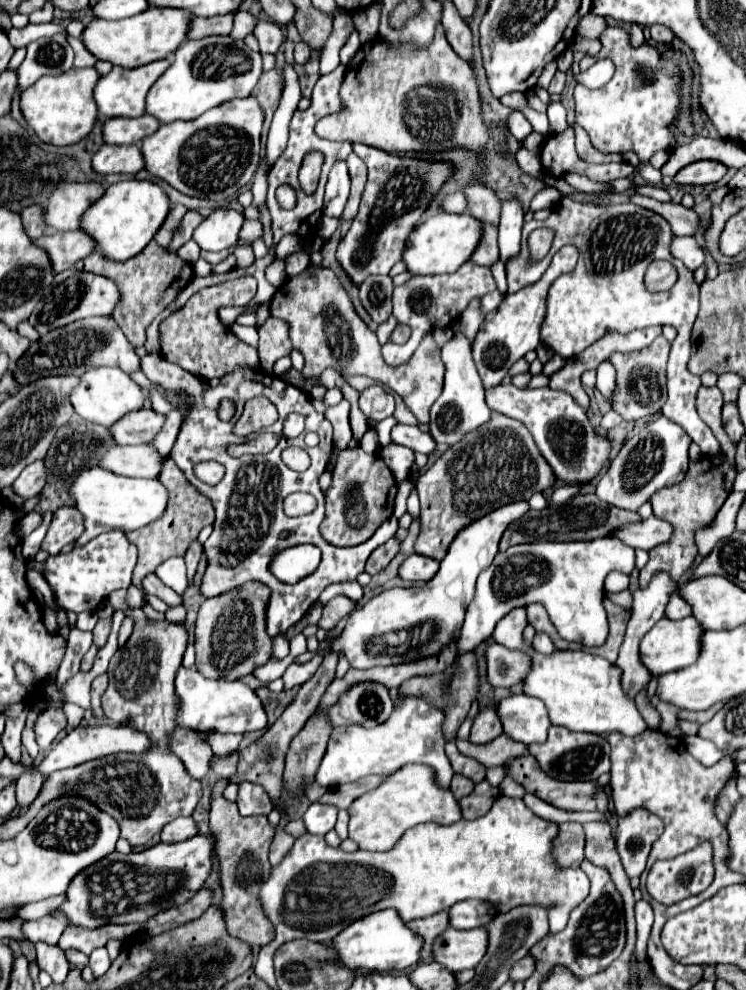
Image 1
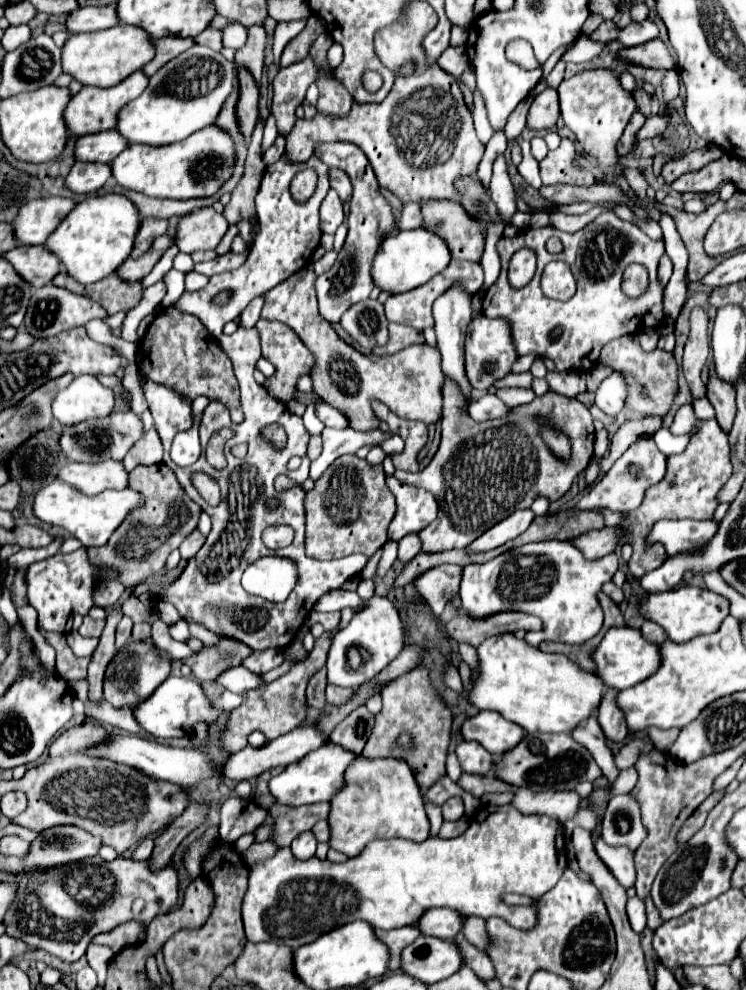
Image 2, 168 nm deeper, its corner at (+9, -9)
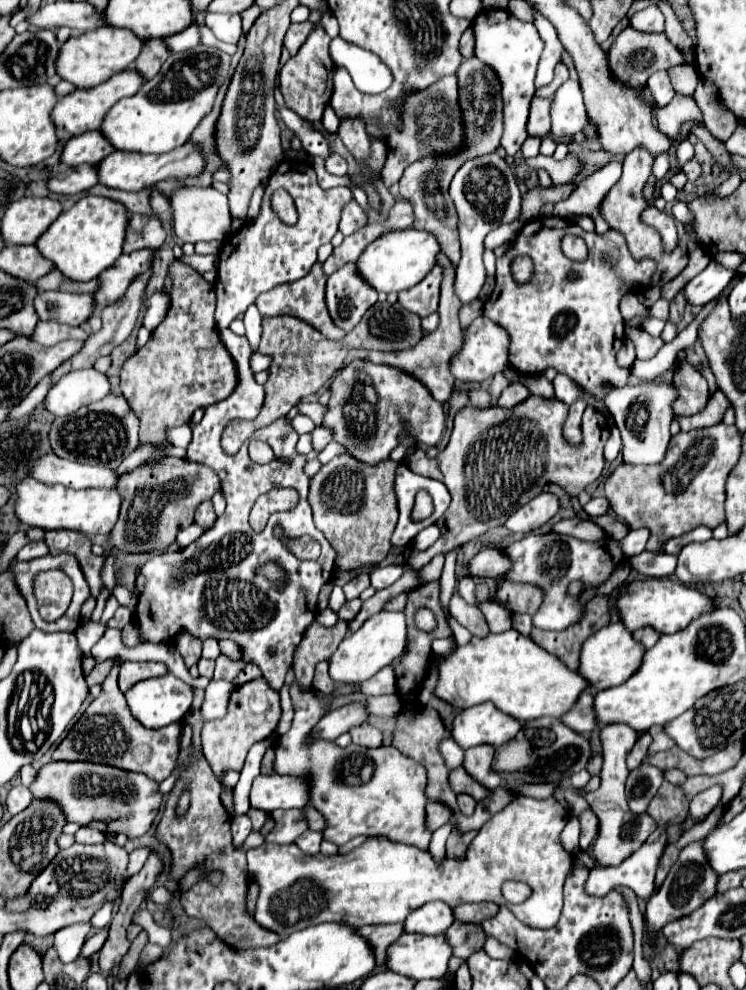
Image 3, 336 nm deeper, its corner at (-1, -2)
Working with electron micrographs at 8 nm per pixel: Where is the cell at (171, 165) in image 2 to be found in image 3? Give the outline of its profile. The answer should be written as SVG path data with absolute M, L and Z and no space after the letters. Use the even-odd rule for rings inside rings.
M192 141L184 143L182 147L162 153L162 155L138 155L134 151L114 151L98 165L98 177L100 183L106 187L116 187L124 191L140 191L146 187L152 187L160 181L172 179L172 181L186 181L188 177L198 177L206 169L206 157L200 151L200 147Z

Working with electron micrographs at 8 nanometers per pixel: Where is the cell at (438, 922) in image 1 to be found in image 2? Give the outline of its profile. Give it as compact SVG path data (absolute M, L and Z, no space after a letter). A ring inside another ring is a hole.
M404 926L404 928L396 928L396 930L388 930L388 932L382 932L378 930L376 936L388 946L390 950L390 960L388 960L388 974L394 974L394 972L400 972L400 950L404 946L408 946L408 942L414 942L420 932L416 926Z

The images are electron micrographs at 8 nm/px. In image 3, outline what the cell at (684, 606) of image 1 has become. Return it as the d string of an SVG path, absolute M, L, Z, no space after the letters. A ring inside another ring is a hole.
M642 627L642 629L634 631L634 639L636 639L636 641L640 641L646 649L650 649L650 647L654 647L654 643L658 643L660 633L650 631L650 627Z

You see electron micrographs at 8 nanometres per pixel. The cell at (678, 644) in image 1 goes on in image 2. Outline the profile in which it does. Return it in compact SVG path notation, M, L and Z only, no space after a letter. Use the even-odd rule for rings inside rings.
M614 626L606 632L602 642L592 654L592 660L596 664L596 676L604 682L604 686L612 690L624 690L628 686L634 686L636 682L642 682L660 666L660 652L658 646L652 646L650 642L644 642L640 638L640 632L630 626Z

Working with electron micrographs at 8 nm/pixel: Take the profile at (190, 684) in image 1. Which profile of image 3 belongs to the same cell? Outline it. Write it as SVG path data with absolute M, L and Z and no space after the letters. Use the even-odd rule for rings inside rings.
M172 673L156 679L146 679L142 683L136 683L130 691L126 691L126 701L132 715L148 729L160 729L170 723L180 723L184 715L190 711L192 699L194 699L194 687L180 681Z

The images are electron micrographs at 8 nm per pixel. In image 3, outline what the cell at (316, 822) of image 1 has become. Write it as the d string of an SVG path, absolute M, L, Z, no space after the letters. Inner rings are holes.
M304 831L298 839L296 839L296 845L308 853L308 855L316 855L320 851L320 843L322 843L322 833L314 833L314 831Z

